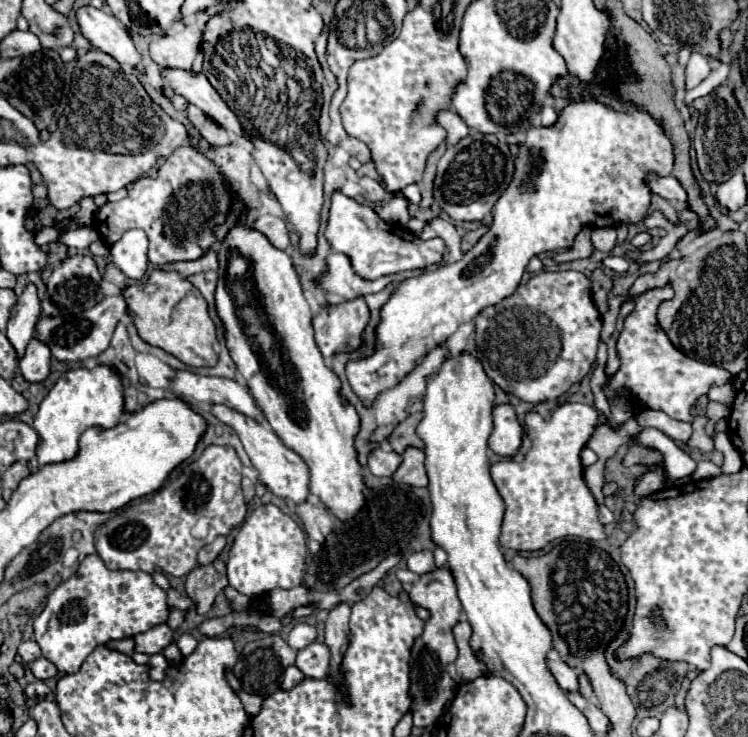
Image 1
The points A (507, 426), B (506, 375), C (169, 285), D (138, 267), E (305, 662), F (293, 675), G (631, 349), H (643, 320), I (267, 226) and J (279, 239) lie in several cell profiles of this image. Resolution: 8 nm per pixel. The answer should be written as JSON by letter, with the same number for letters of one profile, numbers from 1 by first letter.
{"A":1,"B":2,"C":3,"D":4,"E":5,"F":6,"G":7,"H":7,"I":8,"J":8}

